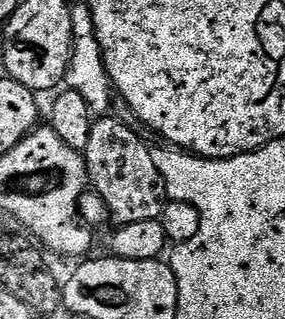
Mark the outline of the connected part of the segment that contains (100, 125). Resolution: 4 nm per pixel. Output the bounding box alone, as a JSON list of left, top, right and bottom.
[83,117,169,227]

